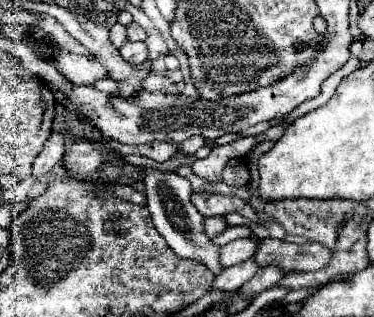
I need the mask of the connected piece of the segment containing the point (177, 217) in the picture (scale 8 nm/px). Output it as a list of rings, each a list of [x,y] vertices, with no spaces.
[[[145,169],[143,183],[147,187],[147,209],[151,213],[153,225],[159,231],[159,235],[167,241],[167,245],[175,251],[175,255],[193,259],[203,263],[213,275],[219,275],[223,271],[219,261],[219,247],[203,233],[203,215],[195,209],[191,203],[191,185],[185,177],[171,173],[171,171],[159,171],[159,169]]]

